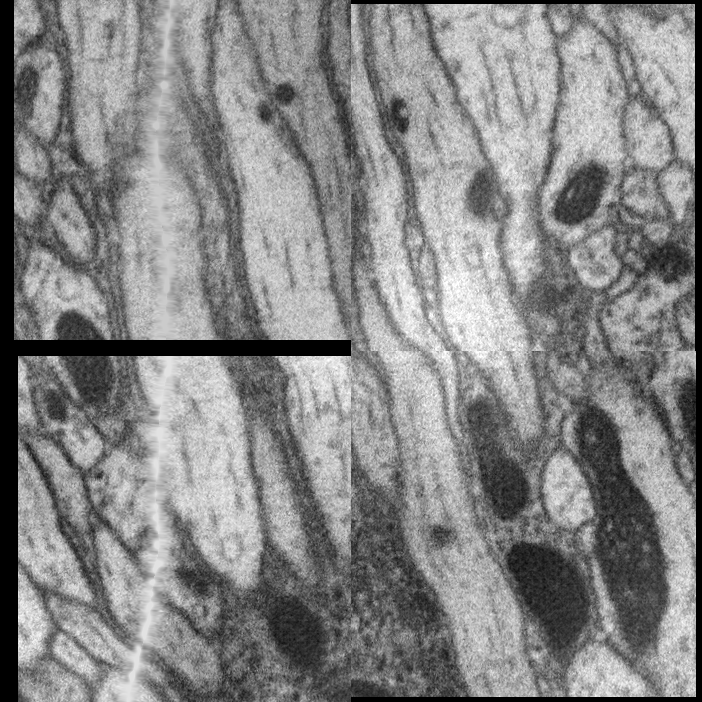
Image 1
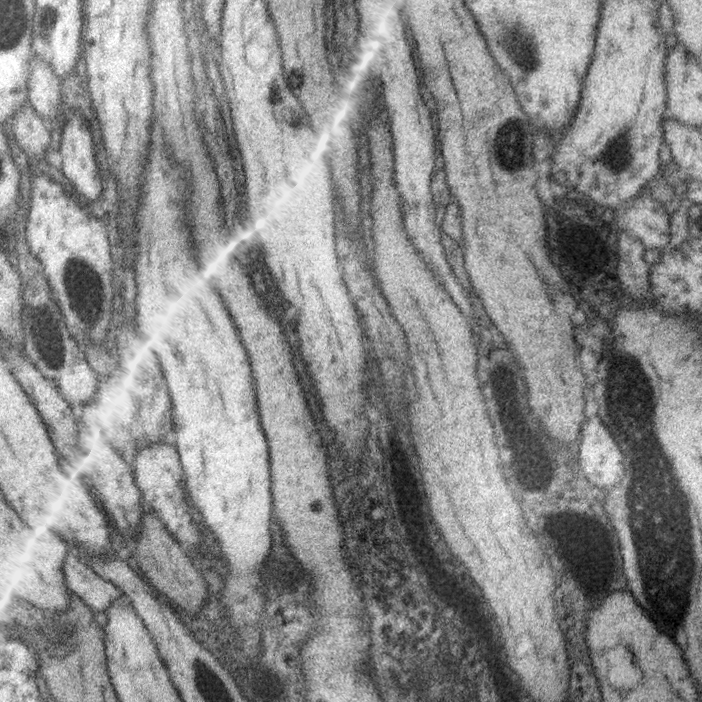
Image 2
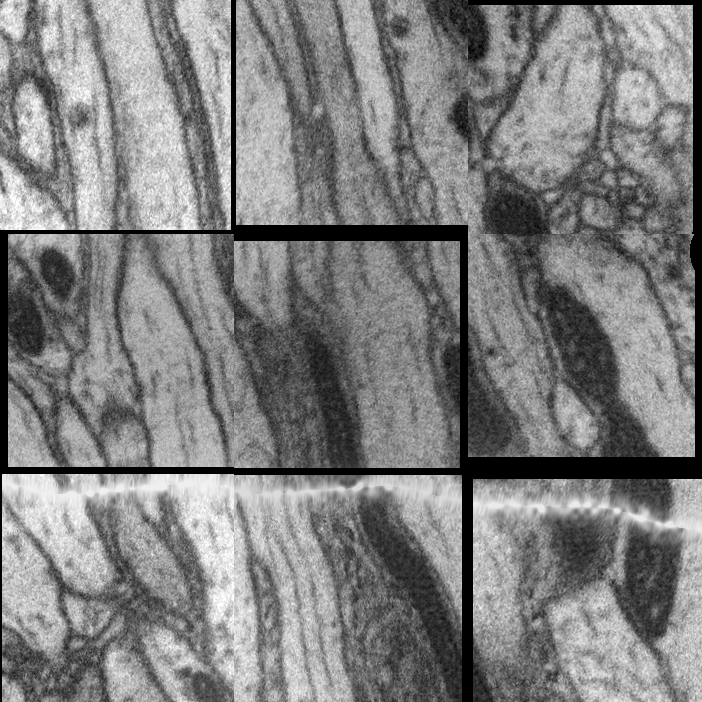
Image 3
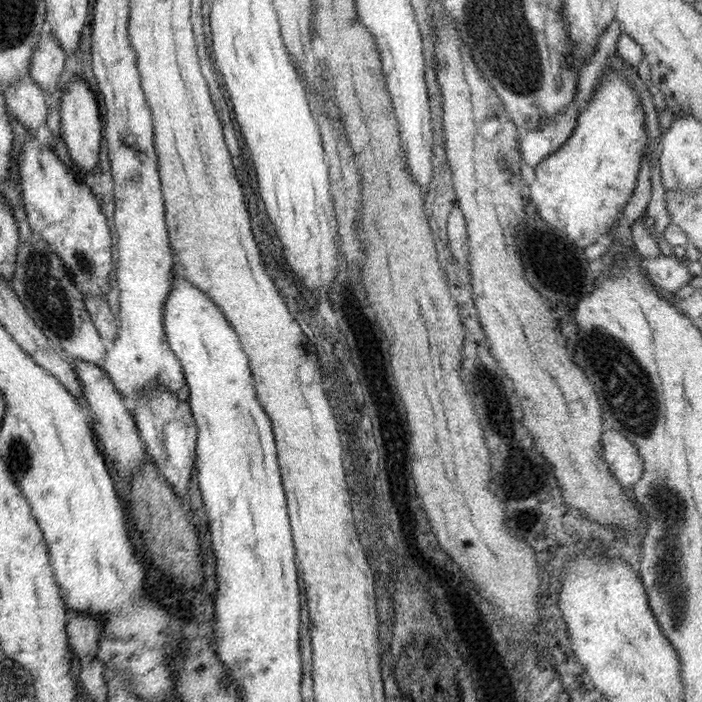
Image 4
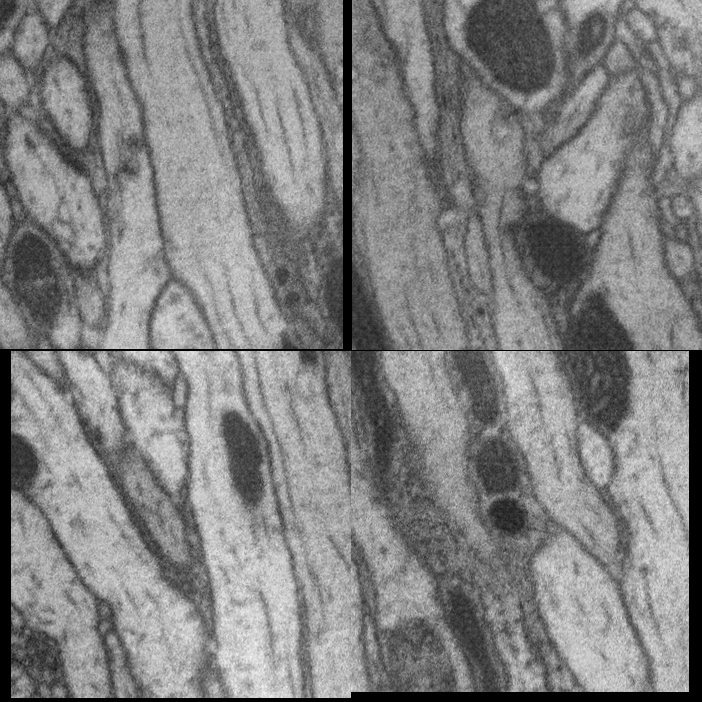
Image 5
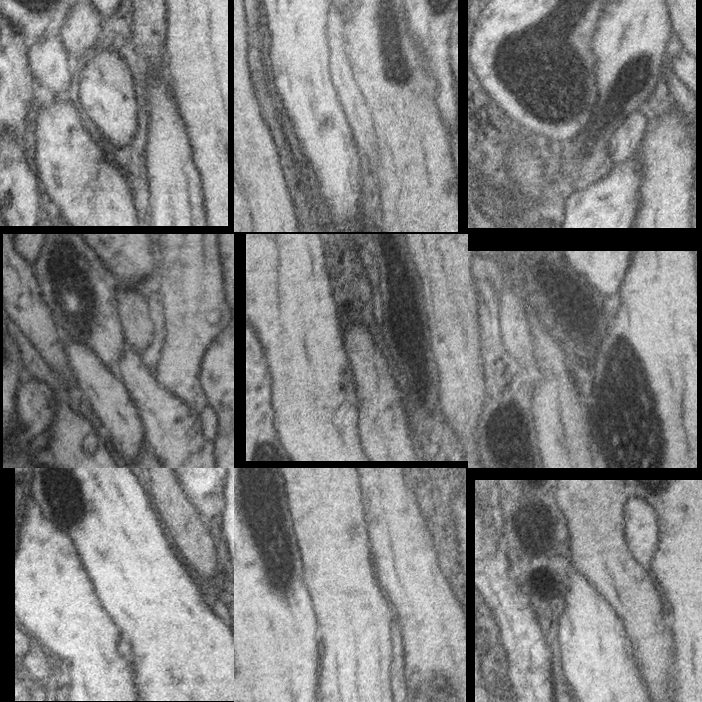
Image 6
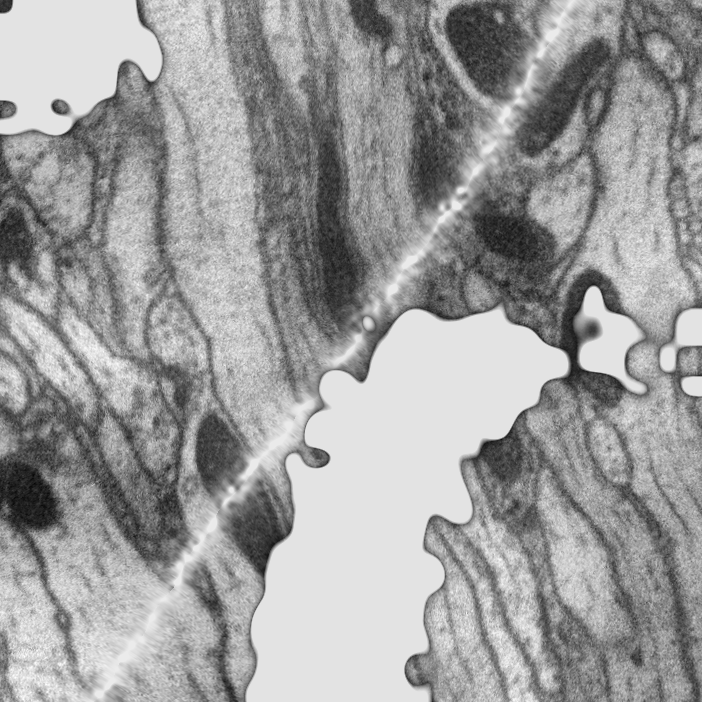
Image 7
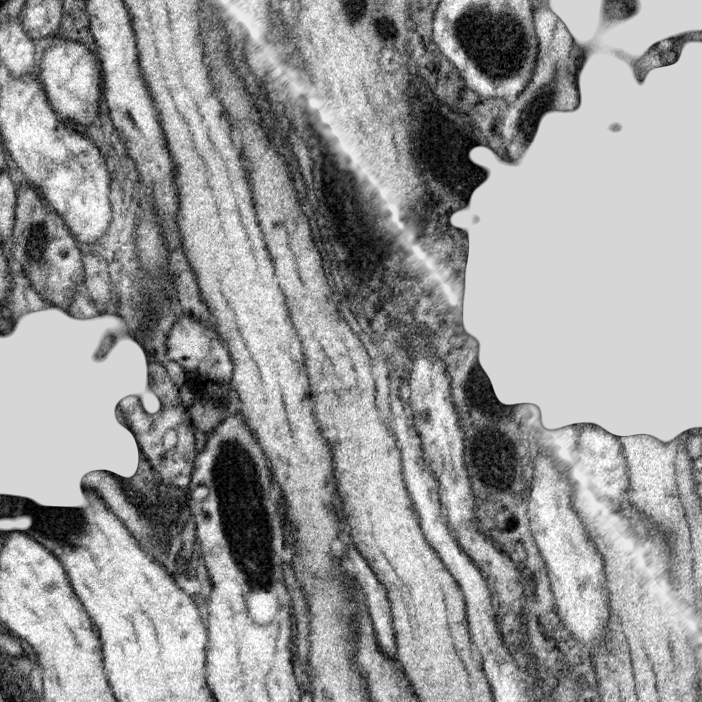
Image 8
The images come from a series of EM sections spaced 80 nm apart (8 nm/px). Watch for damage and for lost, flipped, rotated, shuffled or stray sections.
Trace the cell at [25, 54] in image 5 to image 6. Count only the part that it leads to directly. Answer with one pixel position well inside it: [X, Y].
[83, 25]

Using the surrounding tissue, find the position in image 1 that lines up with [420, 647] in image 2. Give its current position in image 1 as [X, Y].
[387, 668]

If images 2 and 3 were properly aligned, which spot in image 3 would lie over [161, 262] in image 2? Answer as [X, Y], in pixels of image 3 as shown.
[136, 260]

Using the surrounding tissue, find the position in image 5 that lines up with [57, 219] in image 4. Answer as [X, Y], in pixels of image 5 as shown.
[54, 214]

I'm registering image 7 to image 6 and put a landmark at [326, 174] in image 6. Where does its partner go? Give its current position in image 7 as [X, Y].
[296, 139]

